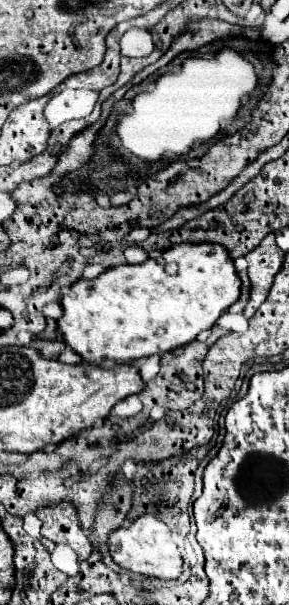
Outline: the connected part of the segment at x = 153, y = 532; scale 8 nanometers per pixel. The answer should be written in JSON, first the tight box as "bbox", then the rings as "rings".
{"bbox":[109,515,183,579],"rings":[[[141,515],[129,527],[119,527],[111,531],[109,553],[119,567],[141,575],[151,575],[159,579],[177,579],[183,571],[183,557],[171,537],[169,527],[153,515]]]}

